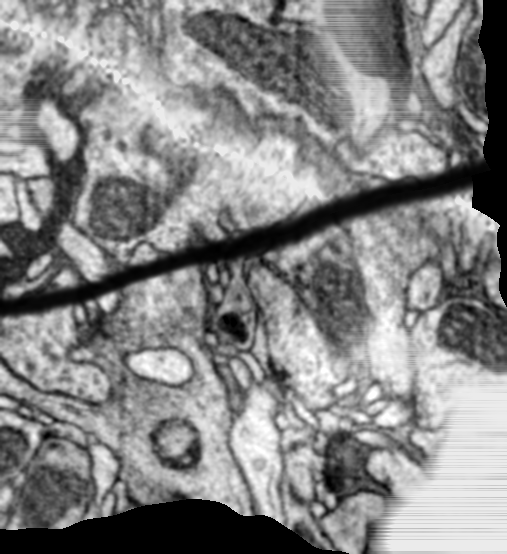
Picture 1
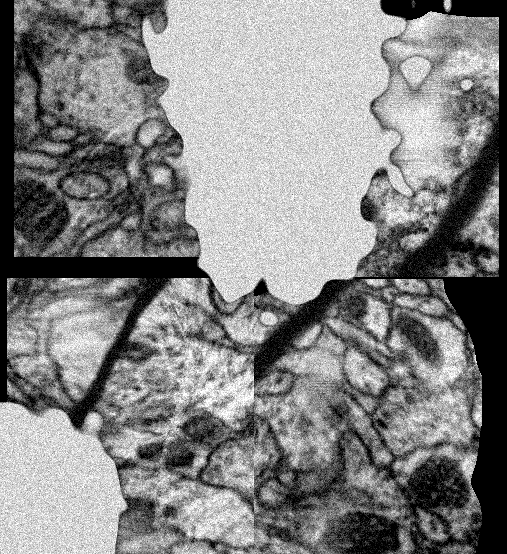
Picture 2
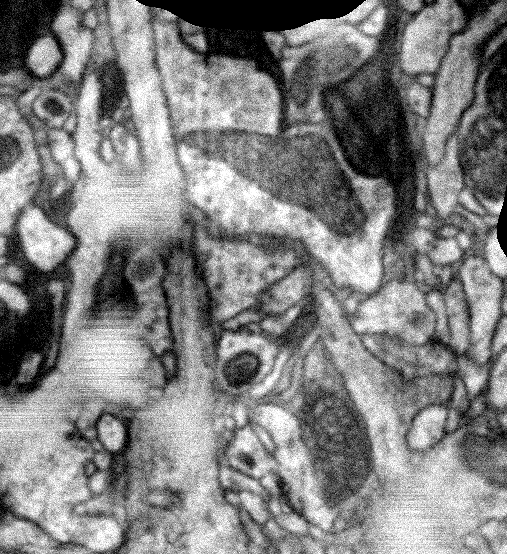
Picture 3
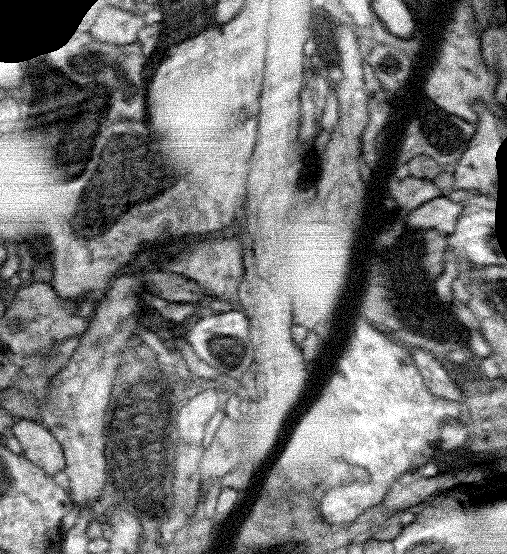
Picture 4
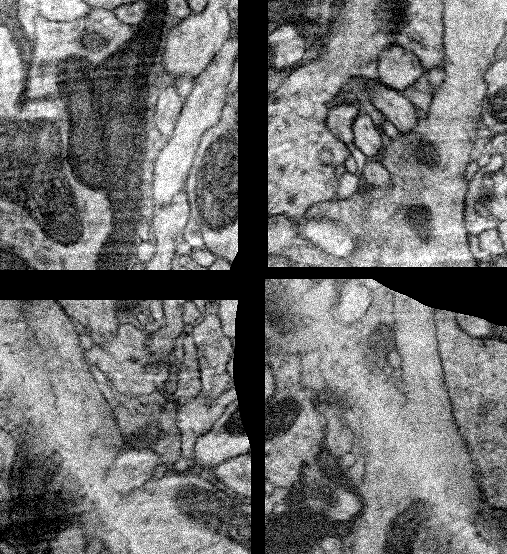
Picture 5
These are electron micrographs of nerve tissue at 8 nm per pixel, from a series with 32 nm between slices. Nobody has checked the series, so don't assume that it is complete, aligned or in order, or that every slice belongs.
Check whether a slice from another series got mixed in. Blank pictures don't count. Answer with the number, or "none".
2

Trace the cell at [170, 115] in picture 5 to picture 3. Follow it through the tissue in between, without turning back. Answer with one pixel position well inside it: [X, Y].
[419, 98]

